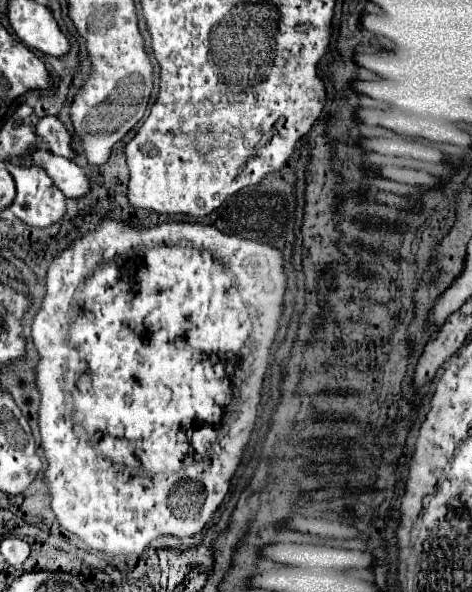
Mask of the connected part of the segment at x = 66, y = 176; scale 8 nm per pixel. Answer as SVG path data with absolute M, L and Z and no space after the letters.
M37 147L31 153L31 159L37 167L45 169L45 173L53 179L53 183L67 195L67 197L81 197L89 191L89 181L81 167L77 167L73 161L55 155L49 149Z

